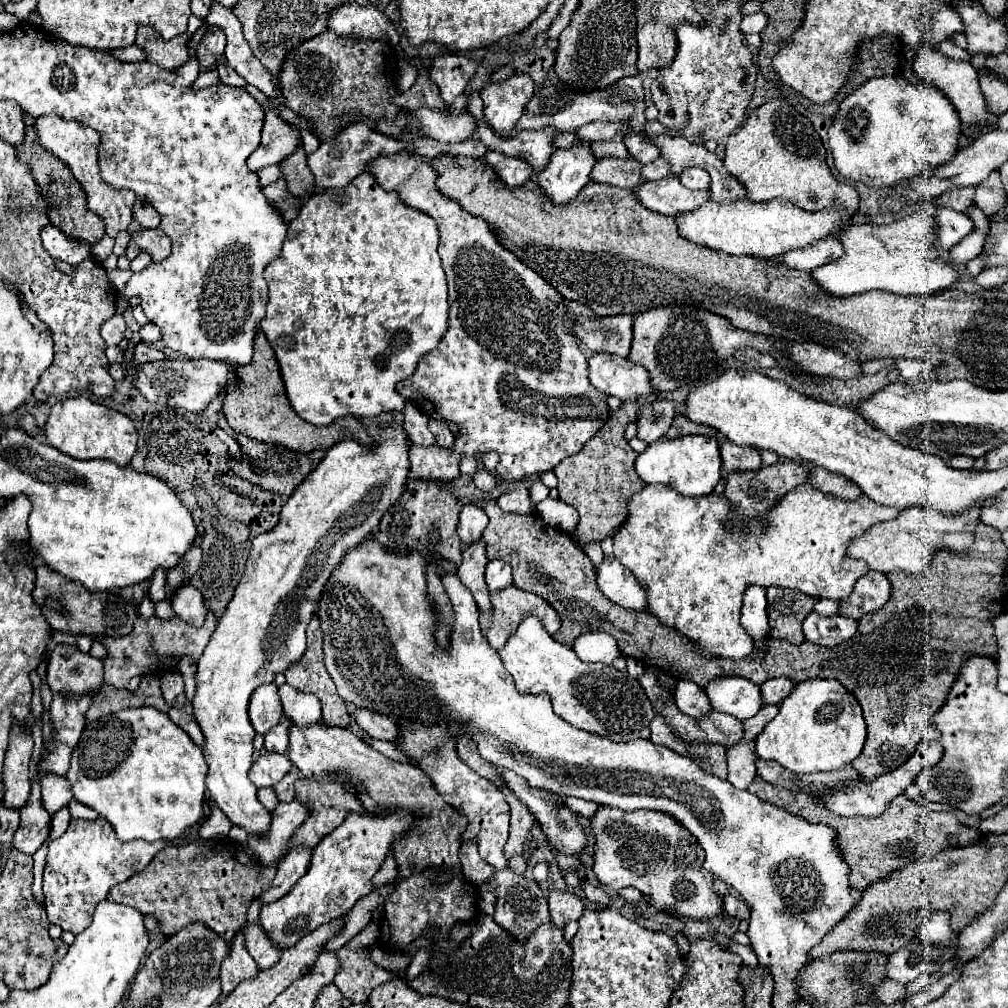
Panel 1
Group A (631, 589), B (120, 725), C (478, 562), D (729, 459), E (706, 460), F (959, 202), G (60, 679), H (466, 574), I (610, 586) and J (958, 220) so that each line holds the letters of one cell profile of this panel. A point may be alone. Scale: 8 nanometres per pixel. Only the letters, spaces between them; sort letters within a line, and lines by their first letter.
A I
B
C H
D
E
F
G
J

